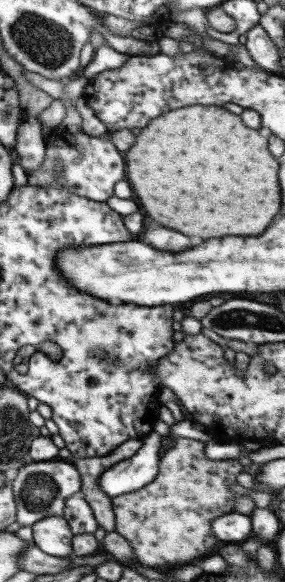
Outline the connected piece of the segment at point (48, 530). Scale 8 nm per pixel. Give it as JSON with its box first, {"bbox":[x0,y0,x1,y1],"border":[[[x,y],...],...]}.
{"bbox":[31,516,71,558],"border":[[[47,516],[31,524],[32,542],[46,554],[66,558],[71,549],[71,530],[62,516]]]}

